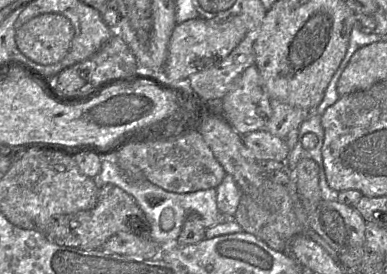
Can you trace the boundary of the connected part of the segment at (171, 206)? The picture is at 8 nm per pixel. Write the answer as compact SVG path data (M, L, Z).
M216 189L200 190L191 193L173 193L165 190L161 200L150 200L152 238L157 244L177 237L187 216L197 213L201 216L204 227L230 220L222 215L217 207Z

